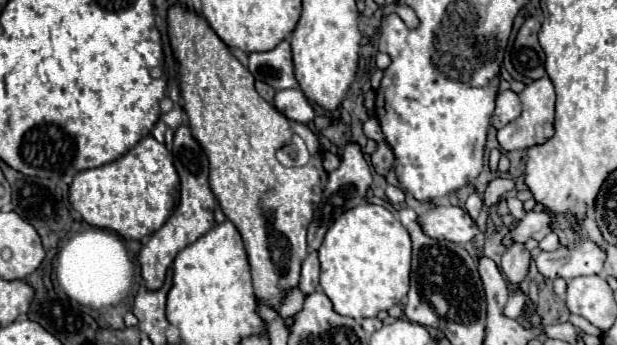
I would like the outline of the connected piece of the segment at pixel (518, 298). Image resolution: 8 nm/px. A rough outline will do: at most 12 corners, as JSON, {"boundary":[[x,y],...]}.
{"boundary":[[521,289],[511,291],[503,313],[519,317],[525,307]]}

